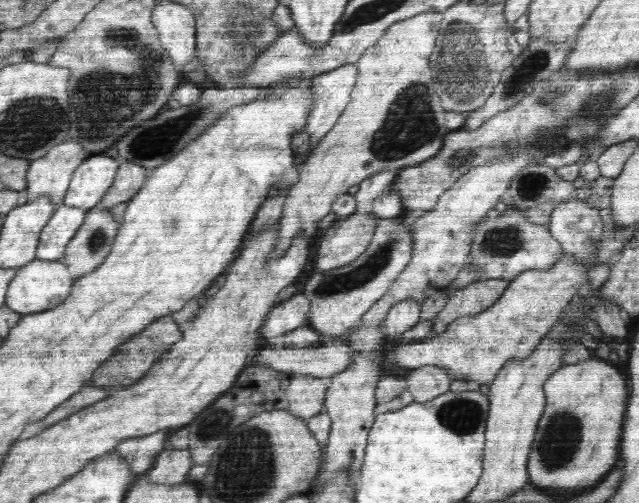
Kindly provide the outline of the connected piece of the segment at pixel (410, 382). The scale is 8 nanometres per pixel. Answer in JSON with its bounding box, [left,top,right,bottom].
[407,365,451,403]

